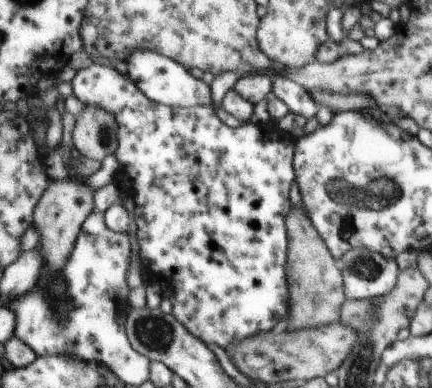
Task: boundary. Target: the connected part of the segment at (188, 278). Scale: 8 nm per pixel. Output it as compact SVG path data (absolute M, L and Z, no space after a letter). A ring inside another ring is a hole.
M95 61L91 66L79 70L72 82L73 94L85 106L99 107L116 116L120 124L118 137L120 140L115 158L121 170L127 173L132 180L133 197L138 206L135 206L136 224L135 236L138 242L138 251L143 258L146 269L151 270L157 280L161 280L163 290L161 296L168 297L172 304L172 313L197 337L207 344L217 344L225 348L235 341L252 338L260 332L272 331L280 328L290 314L290 282L288 280L288 227L287 218L292 207L289 202L291 184L296 180L294 155L296 152L296 139L290 132L269 124L253 122L243 123L240 127L227 126L221 122L213 107L207 105L198 107L170 107L169 105L151 100L127 74L117 72L106 62Z

